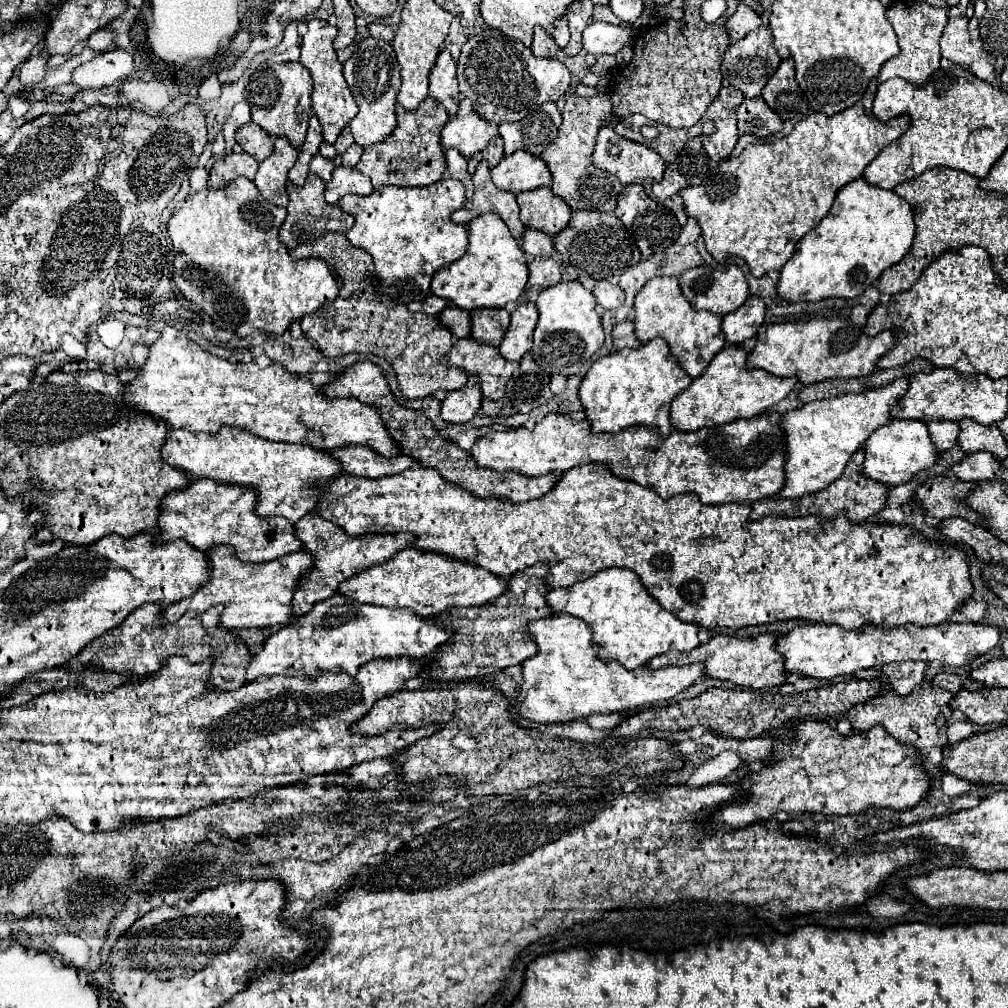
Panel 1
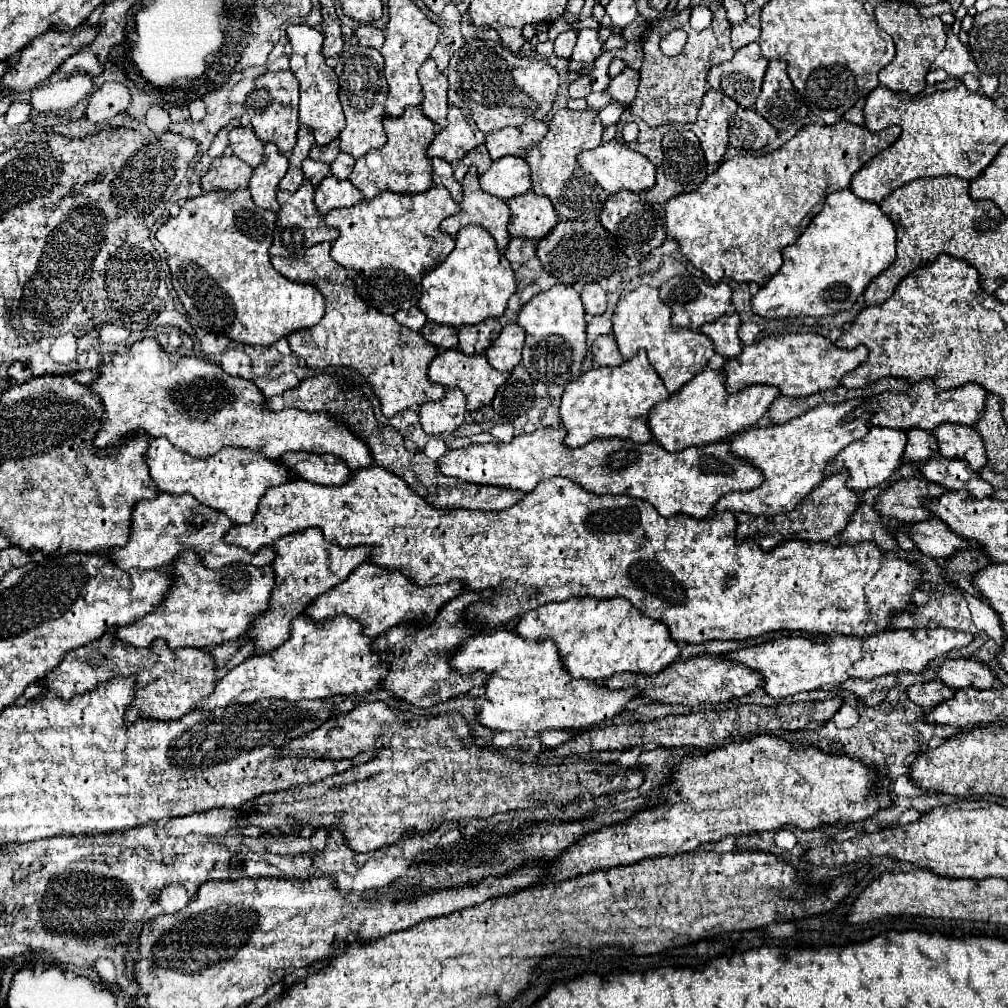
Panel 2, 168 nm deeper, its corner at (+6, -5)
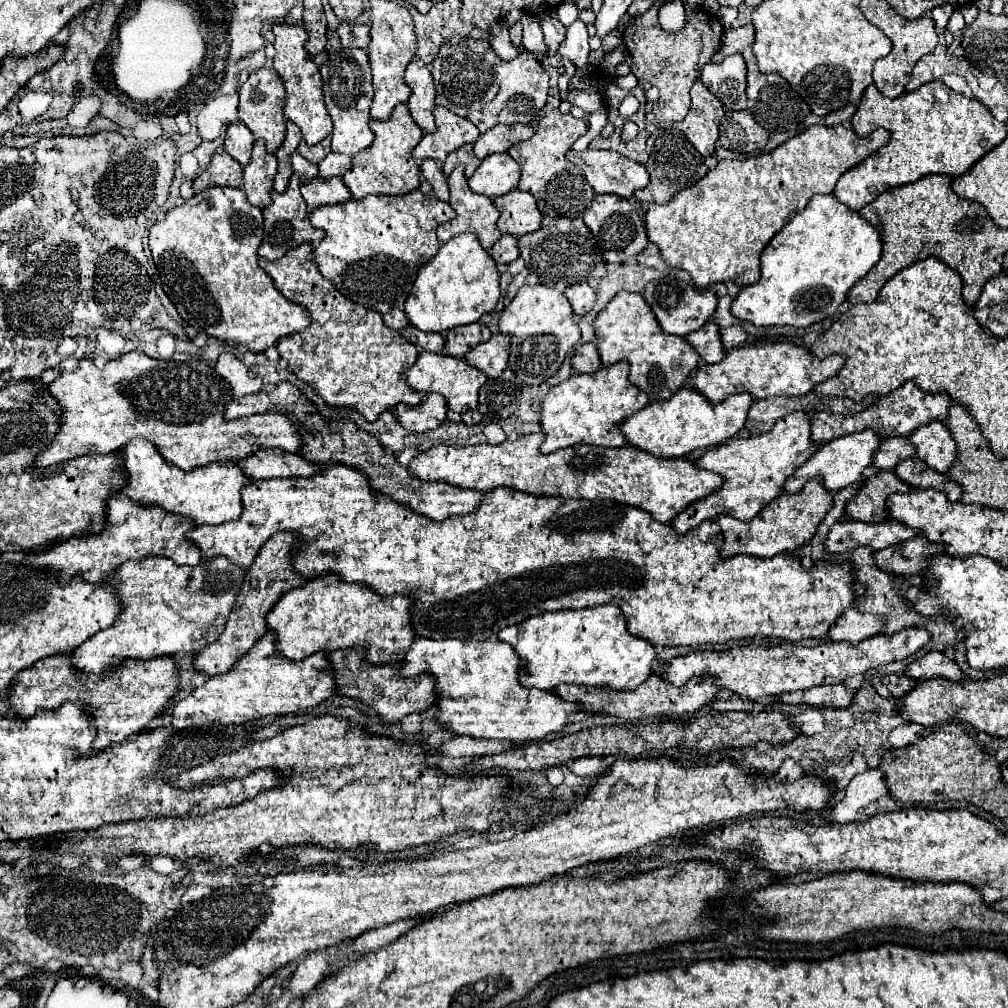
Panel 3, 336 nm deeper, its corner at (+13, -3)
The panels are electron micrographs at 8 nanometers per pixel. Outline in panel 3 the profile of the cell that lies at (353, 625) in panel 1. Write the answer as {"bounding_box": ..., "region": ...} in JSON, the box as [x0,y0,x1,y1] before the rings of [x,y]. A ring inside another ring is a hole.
{"bounding_box":[171,632,335,728],"region":[[[267,632],[229,672],[211,676],[201,688],[183,696],[179,704],[175,702],[171,710],[173,728],[205,728],[205,722],[227,726],[243,724],[269,714],[301,714],[335,696],[335,672],[331,670],[327,650],[295,662],[279,652],[275,640],[275,634]]]}

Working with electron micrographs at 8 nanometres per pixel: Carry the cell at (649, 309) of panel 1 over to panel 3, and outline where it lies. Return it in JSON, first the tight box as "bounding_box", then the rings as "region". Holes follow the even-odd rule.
{"bounding_box":[595,292,699,402],"region":[[[619,292],[597,316],[595,320],[595,334],[599,336],[597,346],[601,354],[603,366],[611,366],[619,360],[627,360],[631,364],[629,378],[635,386],[647,392],[649,402],[657,402],[669,398],[683,386],[691,372],[699,366],[699,354],[695,348],[685,342],[683,336],[667,336],[655,314],[651,312],[649,304],[641,294]]]}

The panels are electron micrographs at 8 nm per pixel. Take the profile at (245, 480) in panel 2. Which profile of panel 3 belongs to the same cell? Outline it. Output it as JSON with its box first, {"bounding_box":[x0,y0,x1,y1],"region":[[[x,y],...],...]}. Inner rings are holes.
{"bounding_box":[121,438,249,524],"region":[[[143,438],[127,442],[127,446],[121,448],[121,454],[125,458],[125,470],[129,472],[129,484],[123,488],[123,494],[141,504],[155,504],[169,512],[189,516],[195,524],[231,522],[243,512],[241,490],[249,484],[249,476],[237,466],[237,462],[211,462],[193,470],[181,470],[165,462],[155,444]]]}

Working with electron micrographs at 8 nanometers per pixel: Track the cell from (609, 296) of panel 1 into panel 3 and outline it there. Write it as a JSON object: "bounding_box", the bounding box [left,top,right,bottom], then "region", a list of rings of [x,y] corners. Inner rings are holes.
{"bounding_box":[565,282,597,316],"region":[[[579,282],[579,284],[569,286],[565,290],[565,296],[571,302],[573,312],[577,316],[583,316],[583,314],[591,312],[593,306],[595,306],[595,302],[597,302],[597,294],[595,294],[595,290],[587,282]]]}

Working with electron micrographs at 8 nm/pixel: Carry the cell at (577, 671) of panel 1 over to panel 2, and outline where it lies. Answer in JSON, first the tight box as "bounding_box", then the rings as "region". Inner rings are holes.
{"bounding_box":[448,630,638,734],"region":[[[498,630],[490,636],[464,640],[448,658],[460,674],[476,670],[486,672],[486,694],[478,704],[478,722],[490,730],[518,730],[540,734],[544,730],[584,730],[592,724],[612,718],[626,710],[626,704],[638,696],[638,690],[608,690],[592,680],[572,680],[562,668],[552,640],[528,642],[516,632]]]}

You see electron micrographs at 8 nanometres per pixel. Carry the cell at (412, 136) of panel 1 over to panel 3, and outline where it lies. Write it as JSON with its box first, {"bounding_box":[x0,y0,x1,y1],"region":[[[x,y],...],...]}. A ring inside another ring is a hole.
{"bounding_box":[343,104,423,200],"region":[[[405,104],[395,106],[391,118],[385,120],[371,120],[371,130],[375,132],[375,140],[367,150],[361,150],[353,156],[353,166],[343,176],[345,186],[353,194],[355,200],[361,200],[369,194],[407,194],[415,188],[419,188],[421,182],[421,170],[419,164],[413,160],[411,152],[421,142],[423,130],[415,124],[415,120],[409,114],[409,108]]]}

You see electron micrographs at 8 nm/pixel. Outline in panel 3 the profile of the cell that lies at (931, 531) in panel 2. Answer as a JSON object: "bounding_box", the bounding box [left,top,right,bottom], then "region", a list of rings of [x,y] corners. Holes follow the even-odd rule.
{"bounding_box":[825,520,921,554],"region":[[[885,520],[885,522],[873,522],[873,524],[871,522],[837,522],[825,538],[825,548],[831,554],[839,554],[855,546],[871,546],[873,550],[883,550],[885,546],[893,546],[917,536],[921,536],[919,530],[909,528],[899,520]]]}

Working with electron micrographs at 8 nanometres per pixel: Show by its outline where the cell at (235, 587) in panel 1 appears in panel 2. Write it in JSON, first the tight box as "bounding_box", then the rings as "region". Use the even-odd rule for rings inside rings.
{"bounding_box":[116,550,274,648],"region":[[[186,550],[178,554],[174,564],[166,566],[172,576],[170,590],[162,604],[144,618],[136,620],[130,626],[116,630],[116,640],[126,642],[134,648],[152,648],[156,638],[162,638],[168,648],[214,648],[218,644],[236,642],[250,622],[266,612],[270,602],[270,592],[274,588],[272,566],[256,568],[252,564],[230,564],[226,568],[208,570],[202,566],[202,560]]]}

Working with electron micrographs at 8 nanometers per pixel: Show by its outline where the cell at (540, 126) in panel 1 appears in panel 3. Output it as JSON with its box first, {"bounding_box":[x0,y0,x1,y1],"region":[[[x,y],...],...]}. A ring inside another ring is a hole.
{"bounding_box":[473,124,535,160],"region":[[[499,124],[499,126],[495,126],[479,136],[473,152],[479,160],[483,160],[485,156],[495,154],[495,152],[507,152],[515,142],[531,138],[533,132],[535,130],[531,124],[513,124],[513,126]]]}

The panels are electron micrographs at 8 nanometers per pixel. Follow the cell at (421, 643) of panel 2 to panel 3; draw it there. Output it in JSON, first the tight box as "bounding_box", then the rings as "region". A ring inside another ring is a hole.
{"bounding_box":[329,648,439,722],"region":[[[363,648],[333,650],[333,652],[329,652],[329,660],[335,670],[337,694],[363,700],[387,722],[399,722],[403,716],[413,714],[413,712],[421,714],[421,712],[429,710],[429,706],[435,704],[435,700],[437,700],[439,692],[435,690],[435,676],[429,672],[423,672],[413,678],[405,678],[403,674],[399,674],[399,668],[403,666],[403,662],[371,664],[371,662],[367,662]]]}

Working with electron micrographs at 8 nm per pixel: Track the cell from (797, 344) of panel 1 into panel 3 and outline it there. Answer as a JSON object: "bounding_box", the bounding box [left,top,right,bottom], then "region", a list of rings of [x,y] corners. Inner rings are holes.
{"bounding_box":[689,342,845,404],"region":[[[755,342],[729,350],[717,364],[705,364],[697,368],[697,374],[689,380],[689,384],[705,394],[713,404],[723,402],[727,396],[737,392],[749,392],[757,400],[769,396],[803,396],[811,392],[819,382],[831,378],[837,370],[843,368],[843,364],[845,356],[841,354],[831,354],[821,360],[807,352],[805,346],[791,342]]]}

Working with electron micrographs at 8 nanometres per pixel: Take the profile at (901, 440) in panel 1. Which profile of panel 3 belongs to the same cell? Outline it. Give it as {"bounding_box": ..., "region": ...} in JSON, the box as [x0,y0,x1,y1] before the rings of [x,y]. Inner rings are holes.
{"bounding_box":[785,428,881,492],"region":[[[871,428],[827,442],[799,470],[795,470],[795,474],[785,482],[785,492],[799,492],[801,486],[805,486],[805,482],[808,482],[811,478],[817,478],[817,476],[823,478],[825,488],[831,490],[831,492],[841,490],[843,486],[849,486],[849,484],[861,480],[863,470],[873,464],[873,456],[879,450],[879,444],[881,444],[881,438],[879,438],[877,430],[871,430]]]}

